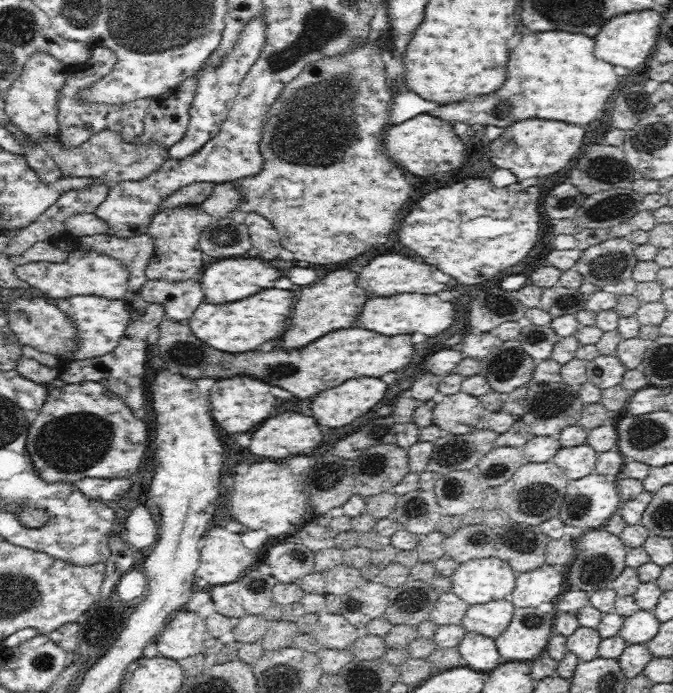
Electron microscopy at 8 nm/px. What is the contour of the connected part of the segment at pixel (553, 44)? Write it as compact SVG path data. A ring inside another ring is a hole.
M568 31L522 36L520 44L510 52L506 70L508 78L500 90L474 98L472 102L452 102L448 106L440 106L428 114L450 122L460 120L470 126L492 124L500 128L524 118L588 124L598 116L598 112L604 110L604 104L608 102L608 96L612 96L618 82L614 68L608 62L594 58L592 37L568 34Z

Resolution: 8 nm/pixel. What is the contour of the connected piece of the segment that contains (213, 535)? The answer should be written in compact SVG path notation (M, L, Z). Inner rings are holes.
M224 528L208 530L201 541L196 577L212 586L230 584L241 578L248 568L254 568L256 556L256 551L242 544L240 534L232 534Z

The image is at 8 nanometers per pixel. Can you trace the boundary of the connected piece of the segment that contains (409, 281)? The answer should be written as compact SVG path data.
M382 254L370 260L368 266L360 270L356 284L378 296L420 290L422 294L436 294L444 290L444 284L434 282L430 276L428 264L420 266L418 262L412 262L412 258L400 254Z

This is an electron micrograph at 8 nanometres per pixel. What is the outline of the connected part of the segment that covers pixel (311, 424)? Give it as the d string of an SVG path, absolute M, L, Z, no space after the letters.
M278 414L264 420L252 434L250 452L266 458L286 458L290 454L308 454L320 442L322 434L312 416Z

